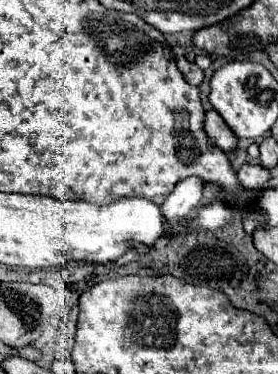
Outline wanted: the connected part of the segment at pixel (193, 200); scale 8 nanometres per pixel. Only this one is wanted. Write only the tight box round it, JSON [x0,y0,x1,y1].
[162,177,204,221]

